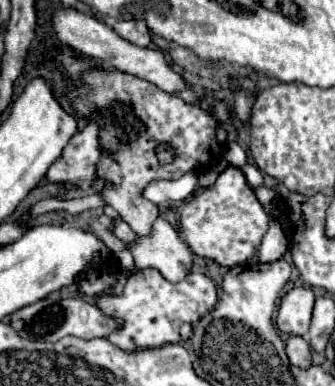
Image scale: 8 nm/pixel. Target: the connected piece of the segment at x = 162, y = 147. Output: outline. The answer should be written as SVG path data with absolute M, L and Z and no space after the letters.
M158 144L156 146L156 156L160 164L170 164L176 158L176 150L170 144Z

